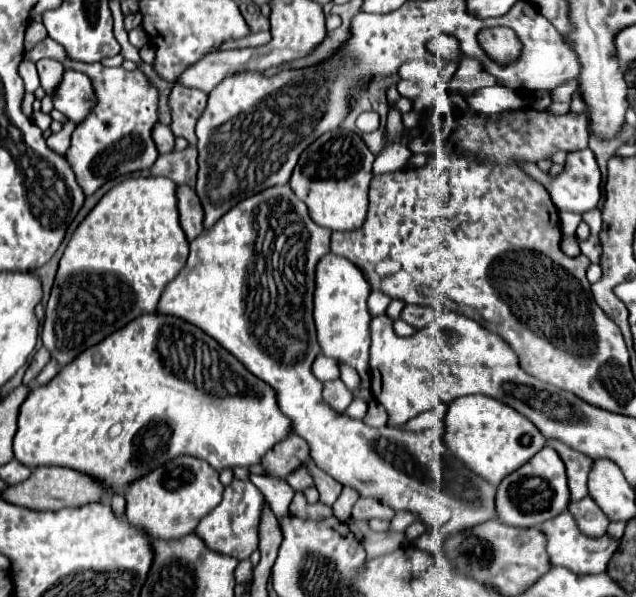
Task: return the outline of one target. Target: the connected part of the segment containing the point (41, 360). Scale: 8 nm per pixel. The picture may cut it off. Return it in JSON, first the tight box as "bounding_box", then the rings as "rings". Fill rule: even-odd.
{"bounding_box":[22,347,50,386],"rings":[[[42,347],[33,357],[31,363],[29,364],[26,372],[24,374],[22,383],[26,386],[34,380],[38,374],[42,371],[42,369],[47,365],[50,361],[50,353]]]}

